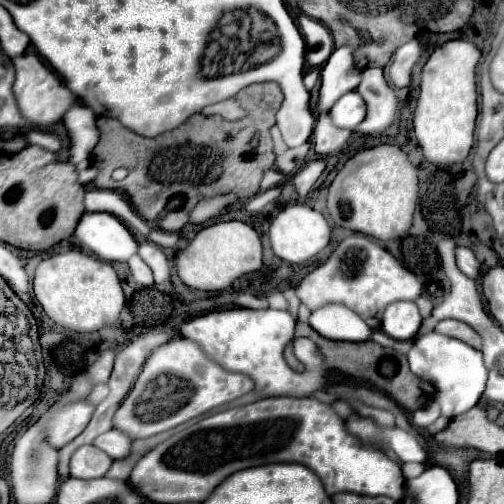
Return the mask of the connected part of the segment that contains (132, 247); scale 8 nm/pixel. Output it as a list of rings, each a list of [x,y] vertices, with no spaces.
[[[85,212],[75,238],[105,262],[127,262],[139,250],[139,242],[127,226],[107,212]]]

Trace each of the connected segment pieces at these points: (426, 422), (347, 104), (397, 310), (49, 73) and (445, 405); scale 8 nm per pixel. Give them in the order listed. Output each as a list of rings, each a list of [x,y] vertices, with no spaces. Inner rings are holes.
[[[433,404],[433,406],[427,406],[427,408],[415,410],[411,420],[413,420],[413,424],[415,424],[417,428],[425,428],[425,430],[427,430],[437,418],[439,418],[439,406]]]
[[[353,90],[353,92],[347,92],[345,96],[341,96],[333,104],[329,114],[331,114],[331,120],[335,126],[355,130],[365,120],[367,106],[365,106],[365,100]]]
[[[393,302],[385,308],[381,330],[395,340],[413,340],[421,328],[421,320],[415,302]]]
[[[23,54],[23,56],[17,56],[11,60],[13,66],[15,66],[15,84],[13,84],[13,92],[15,92],[15,98],[17,98],[17,104],[19,104],[19,110],[21,114],[37,124],[37,126],[51,126],[55,122],[61,120],[63,112],[67,108],[71,108],[71,104],[77,102],[77,96],[65,88],[61,84],[61,80],[55,76],[53,70],[49,70],[41,58],[37,54]]]
[[[429,332],[425,336],[415,338],[411,350],[413,350],[413,374],[435,386],[437,402],[445,418],[455,418],[471,410],[479,402],[487,382],[487,368],[483,364],[483,354],[479,350],[439,332]]]

